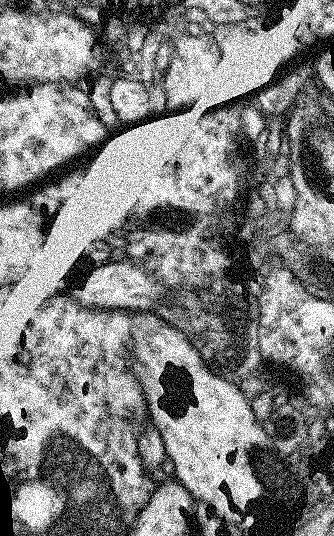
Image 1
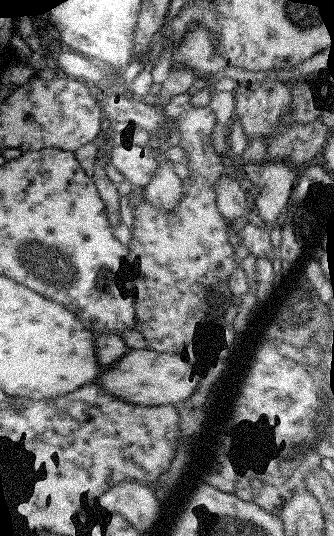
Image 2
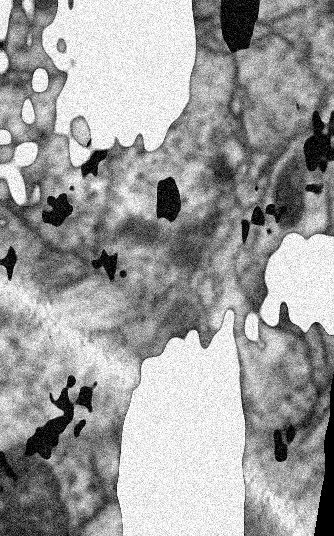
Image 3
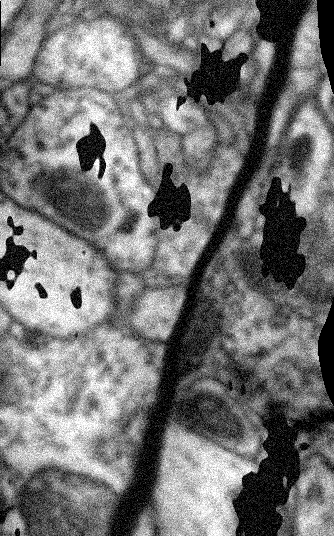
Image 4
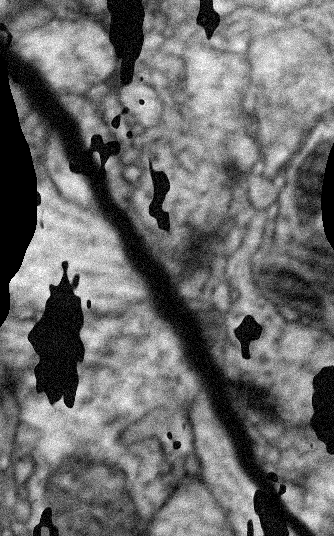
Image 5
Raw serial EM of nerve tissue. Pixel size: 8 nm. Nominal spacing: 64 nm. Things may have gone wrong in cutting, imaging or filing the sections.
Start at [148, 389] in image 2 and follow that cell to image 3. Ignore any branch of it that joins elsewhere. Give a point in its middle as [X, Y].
[95, 304]

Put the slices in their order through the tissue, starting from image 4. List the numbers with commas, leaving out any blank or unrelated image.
4, 2, 5, 3, 1

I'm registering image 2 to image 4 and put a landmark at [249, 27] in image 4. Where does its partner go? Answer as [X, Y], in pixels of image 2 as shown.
[206, 78]

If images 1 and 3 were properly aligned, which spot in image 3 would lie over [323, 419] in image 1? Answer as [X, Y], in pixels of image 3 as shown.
[259, 449]

